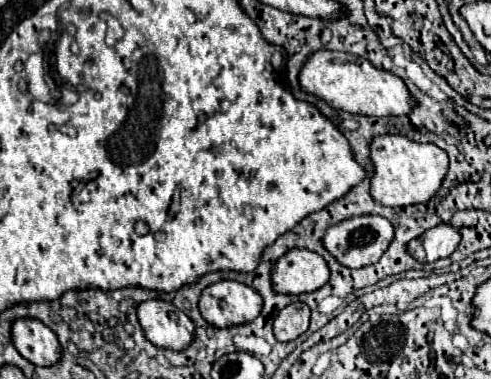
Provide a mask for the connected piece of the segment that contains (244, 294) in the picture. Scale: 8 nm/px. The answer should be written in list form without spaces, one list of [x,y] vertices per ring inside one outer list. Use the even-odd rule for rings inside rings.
[[[219,281],[203,289],[199,311],[207,323],[221,329],[249,323],[261,313],[261,295],[243,283]]]

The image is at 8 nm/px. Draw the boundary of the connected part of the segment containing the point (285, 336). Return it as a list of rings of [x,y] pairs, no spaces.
[[[295,301],[285,309],[281,309],[273,321],[273,333],[277,341],[285,343],[285,341],[297,339],[301,333],[307,331],[309,317],[311,317],[311,309],[307,303],[301,303],[301,301]]]

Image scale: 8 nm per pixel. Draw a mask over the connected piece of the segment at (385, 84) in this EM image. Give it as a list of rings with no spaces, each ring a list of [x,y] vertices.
[[[317,51],[313,53],[299,73],[299,83],[305,91],[325,99],[331,107],[347,113],[387,117],[387,115],[409,115],[417,105],[415,97],[407,89],[405,81],[391,71],[379,69],[371,65],[371,61],[363,57],[355,57],[351,53],[339,51]]]

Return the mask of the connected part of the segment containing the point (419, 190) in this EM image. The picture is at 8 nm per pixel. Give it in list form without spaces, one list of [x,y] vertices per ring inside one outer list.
[[[379,135],[371,143],[371,161],[375,175],[371,179],[371,197],[387,207],[407,207],[427,203],[443,185],[449,171],[449,157],[433,143],[417,143],[405,135]]]

